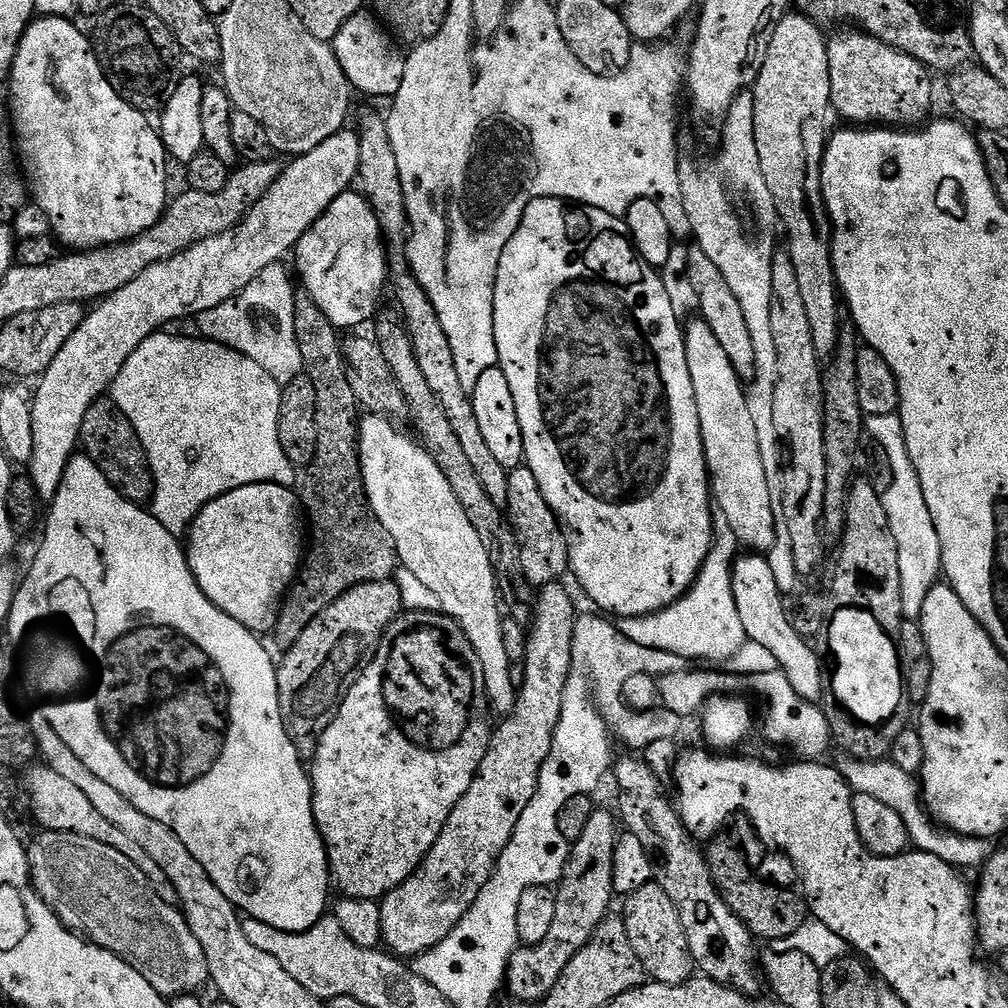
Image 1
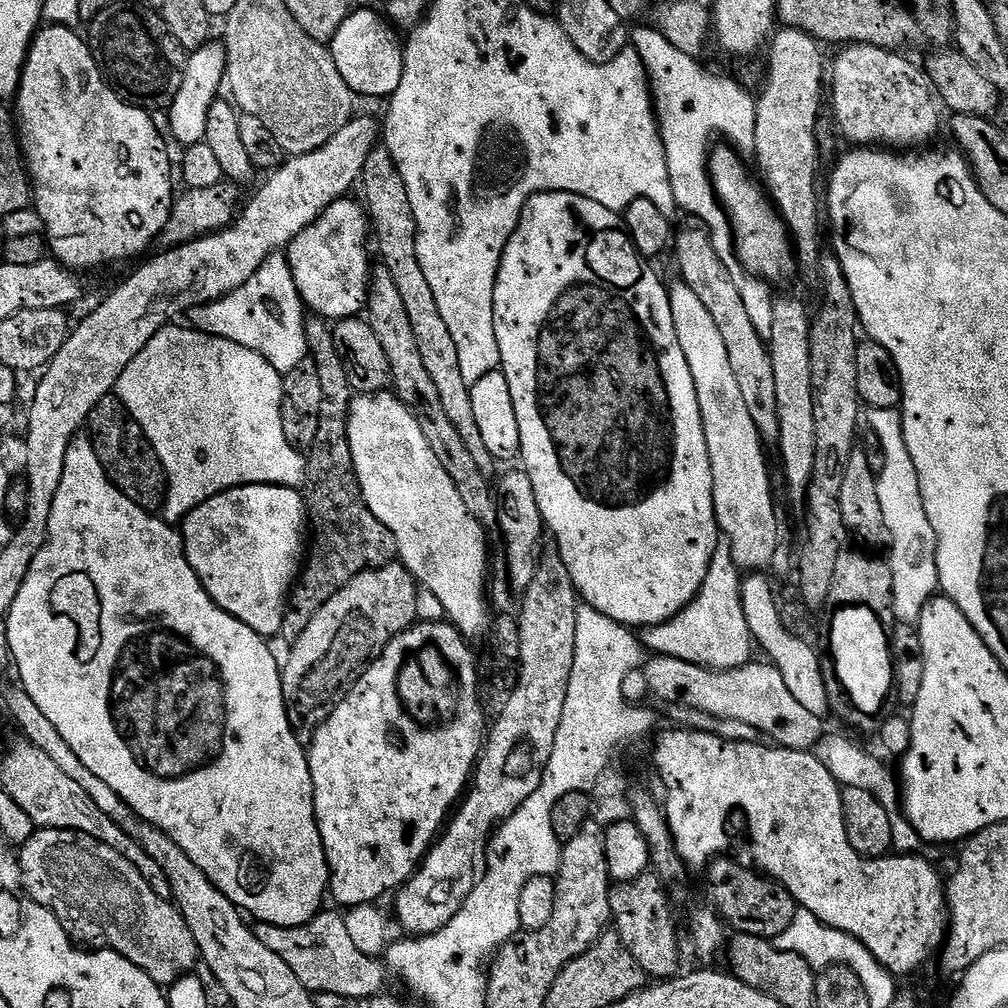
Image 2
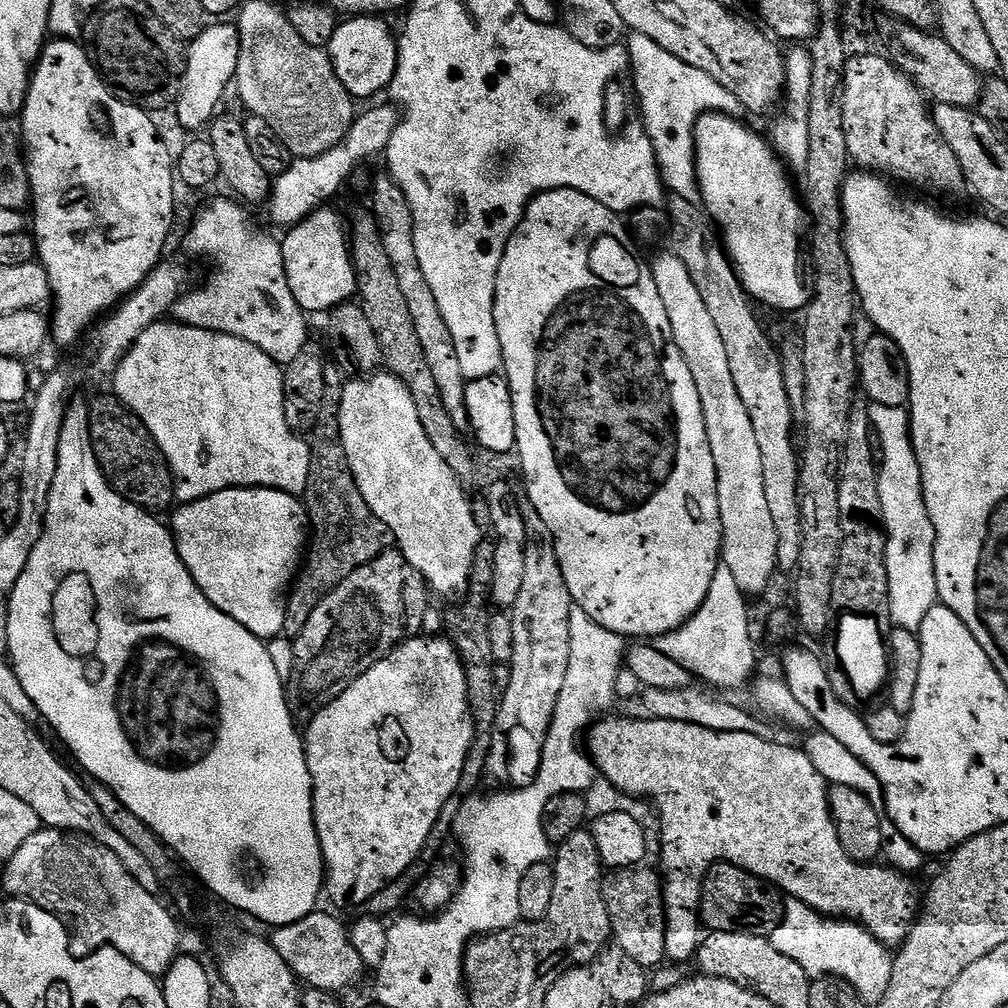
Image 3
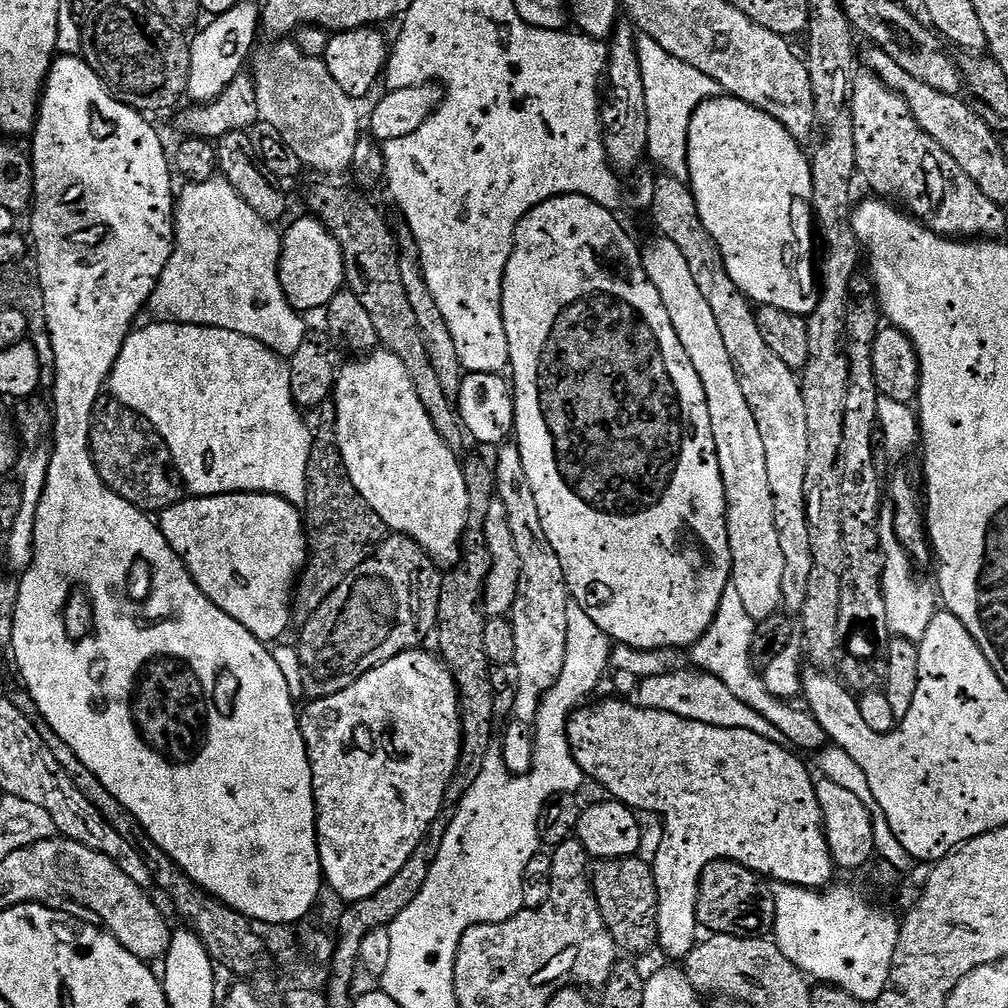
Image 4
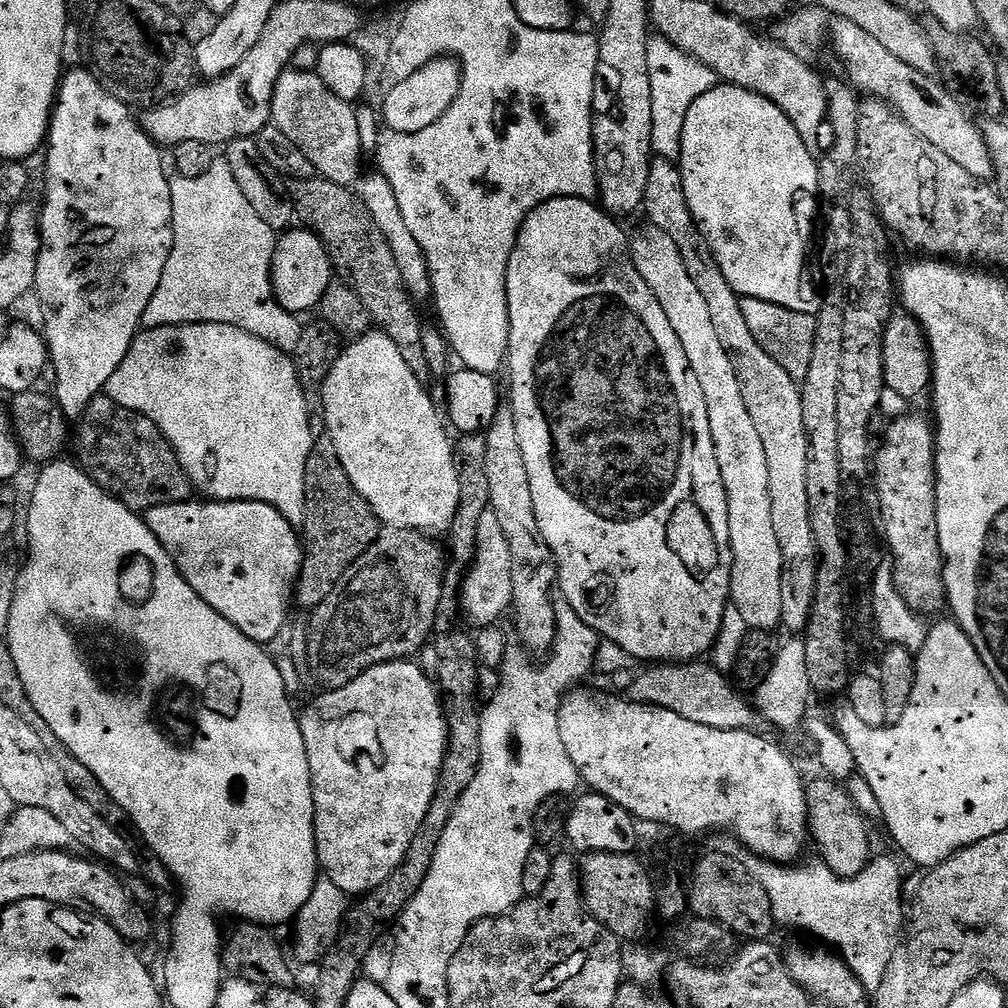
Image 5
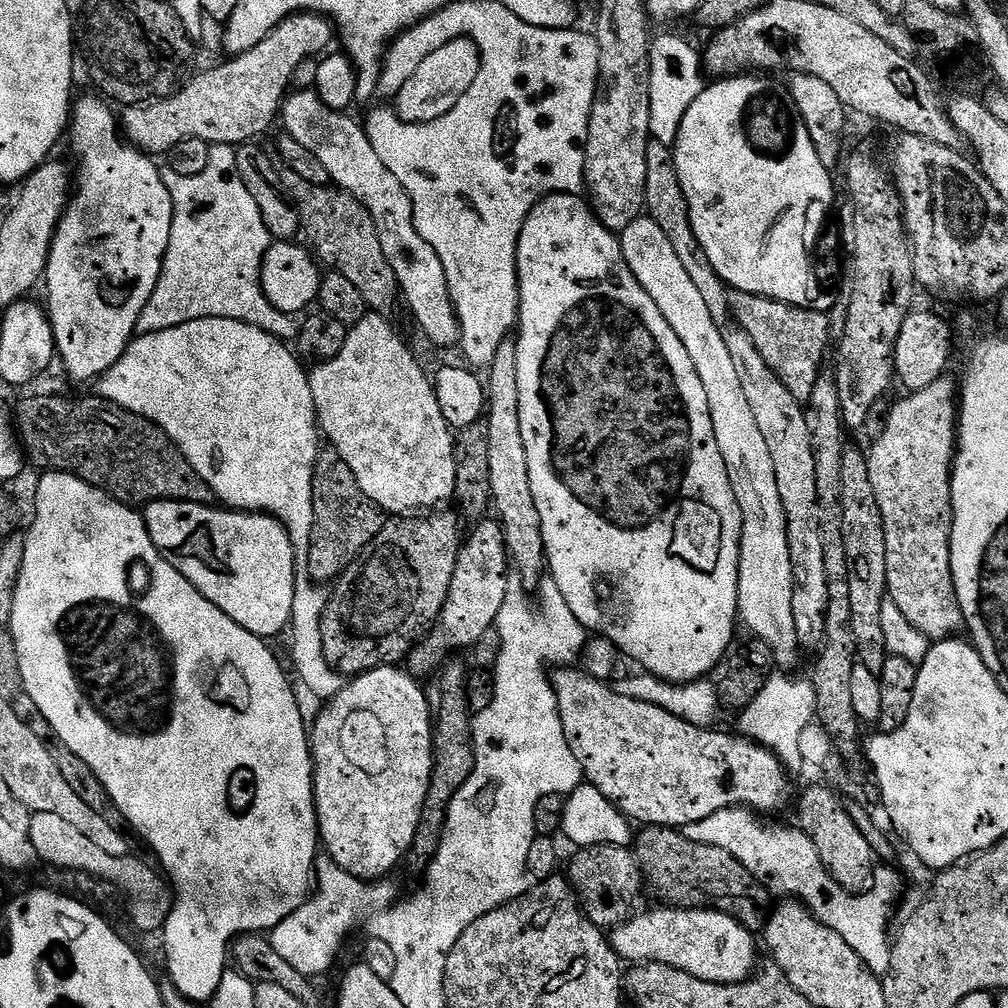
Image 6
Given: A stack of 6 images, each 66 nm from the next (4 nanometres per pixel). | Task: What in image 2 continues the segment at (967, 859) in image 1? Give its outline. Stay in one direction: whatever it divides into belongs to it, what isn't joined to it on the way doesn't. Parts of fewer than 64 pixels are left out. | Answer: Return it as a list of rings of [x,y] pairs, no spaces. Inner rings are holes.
[[[829,731],[824,734],[814,747],[814,754],[826,770],[844,788],[857,788],[866,790],[869,794],[874,794],[878,802],[882,802],[882,810],[886,810],[894,817],[892,821],[892,847],[900,854],[916,854],[921,851],[922,841],[918,830],[906,818],[902,810],[902,789],[895,771],[892,772],[876,756],[871,756],[860,744],[855,744],[848,736],[843,736],[840,732]]]

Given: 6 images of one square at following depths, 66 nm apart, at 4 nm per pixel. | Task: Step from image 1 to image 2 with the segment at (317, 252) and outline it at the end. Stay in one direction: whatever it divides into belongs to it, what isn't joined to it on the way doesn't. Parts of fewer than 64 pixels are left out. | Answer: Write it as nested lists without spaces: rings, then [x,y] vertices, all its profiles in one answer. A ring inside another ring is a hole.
[[[352,198],[335,200],[325,212],[288,245],[286,255],[305,309],[328,322],[360,316],[368,303],[370,221],[367,211]]]

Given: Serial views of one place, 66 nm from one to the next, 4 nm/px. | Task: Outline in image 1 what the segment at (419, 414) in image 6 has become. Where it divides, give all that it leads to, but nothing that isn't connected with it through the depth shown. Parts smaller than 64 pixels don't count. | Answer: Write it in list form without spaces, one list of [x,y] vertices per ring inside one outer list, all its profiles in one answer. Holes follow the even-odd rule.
[[[373,414],[365,415],[358,424],[360,465],[368,501],[378,522],[382,522],[390,538],[394,538],[396,554],[402,567],[410,570],[410,574],[415,574],[436,595],[443,615],[460,623],[460,629],[466,634],[480,663],[491,711],[503,718],[516,709],[518,688],[514,680],[512,684],[514,666],[510,658],[506,658],[506,645],[502,642],[502,601],[496,591],[496,575],[490,566],[490,558],[486,558],[486,549],[482,547],[474,526],[470,526],[470,518],[466,518],[458,498],[454,498],[454,490],[450,490],[446,474],[438,470],[438,462],[430,458],[423,444],[411,435],[408,437],[406,433],[399,432],[392,424],[395,423],[389,417]]]

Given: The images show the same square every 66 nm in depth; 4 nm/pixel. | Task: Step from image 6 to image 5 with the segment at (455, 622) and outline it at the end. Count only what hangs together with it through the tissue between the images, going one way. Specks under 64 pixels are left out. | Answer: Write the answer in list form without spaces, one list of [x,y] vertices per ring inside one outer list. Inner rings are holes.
[[[489,510],[482,514],[478,522],[478,546],[476,557],[468,573],[464,575],[464,584],[460,587],[460,607],[463,615],[472,626],[483,626],[503,621],[503,616],[512,607],[514,582],[512,581],[512,559],[506,534],[498,522],[498,517]]]

